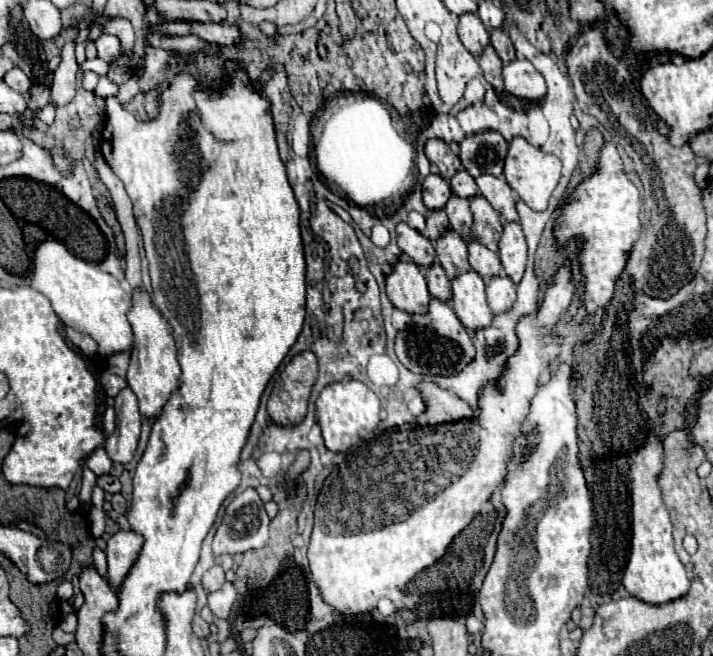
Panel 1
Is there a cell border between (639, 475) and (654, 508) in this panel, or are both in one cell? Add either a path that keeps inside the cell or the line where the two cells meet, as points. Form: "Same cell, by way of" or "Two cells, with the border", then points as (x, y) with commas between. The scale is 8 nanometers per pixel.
Same cell, by way of (648, 492)

